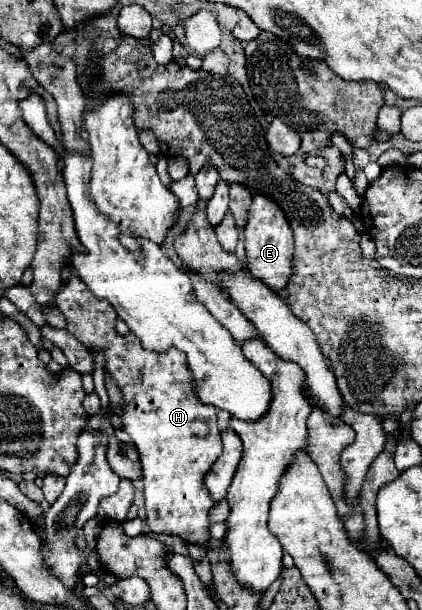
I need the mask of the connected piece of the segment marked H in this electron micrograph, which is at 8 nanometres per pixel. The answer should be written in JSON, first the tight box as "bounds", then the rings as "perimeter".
{"bounds":[56,266,222,546],"perimeter":[[[62,266],[62,286],[56,292],[56,306],[66,318],[66,330],[76,336],[90,352],[92,356],[102,354],[104,356],[104,368],[108,376],[118,384],[122,392],[122,430],[130,434],[134,446],[140,454],[142,464],[142,482],[144,482],[144,496],[146,496],[146,522],[152,532],[168,532],[178,534],[186,542],[196,542],[204,546],[210,540],[208,532],[208,510],[214,506],[214,500],[210,498],[208,490],[202,488],[202,480],[210,466],[216,462],[216,458],[222,452],[222,440],[220,430],[216,426],[216,408],[210,404],[200,402],[194,380],[190,374],[190,368],[186,366],[186,354],[180,350],[166,350],[166,352],[154,352],[144,350],[142,342],[134,334],[120,336],[116,332],[116,316],[110,316],[112,306],[108,302],[102,302],[90,294],[86,284],[72,272],[72,266]]]}

